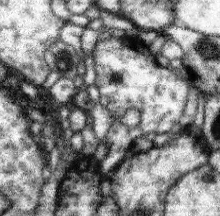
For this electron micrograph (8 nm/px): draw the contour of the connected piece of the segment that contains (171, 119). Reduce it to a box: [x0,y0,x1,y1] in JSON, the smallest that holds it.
[93,36,193,177]

